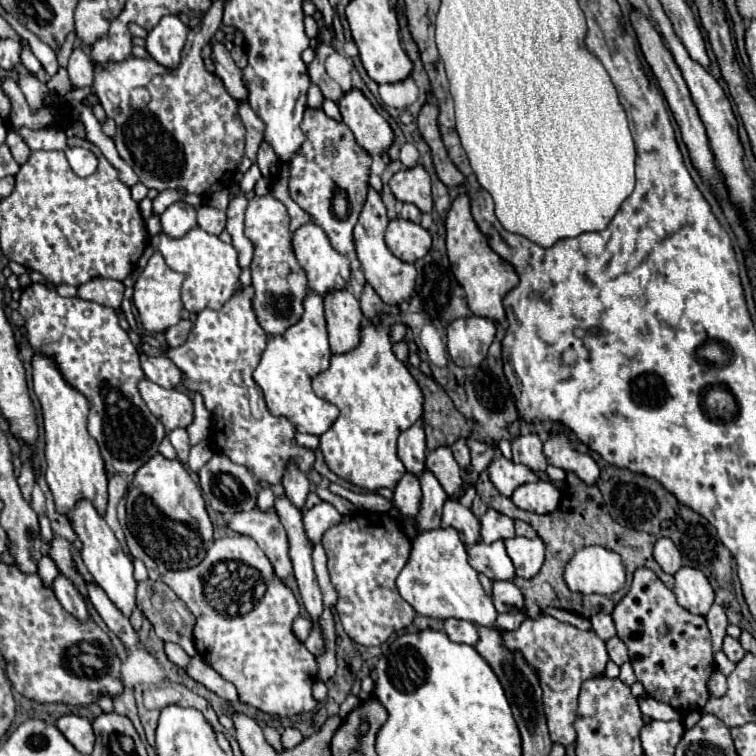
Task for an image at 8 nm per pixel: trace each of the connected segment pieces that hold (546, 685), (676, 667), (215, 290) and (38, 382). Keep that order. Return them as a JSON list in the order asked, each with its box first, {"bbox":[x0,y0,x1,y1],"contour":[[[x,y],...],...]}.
[{"bbox":[501,616,609,746],"contour":[[[539,616],[539,620],[527,618],[517,630],[507,632],[501,630],[503,646],[511,652],[519,652],[523,660],[537,668],[539,684],[543,688],[543,706],[547,716],[547,726],[551,732],[551,740],[563,746],[575,742],[575,712],[577,712],[577,696],[579,688],[585,680],[601,676],[605,672],[605,664],[609,660],[605,642],[595,636],[595,632],[583,632],[571,624],[563,624],[553,616]]]},{"bbox":[615,568,715,710],"contour":[[[637,568],[631,590],[615,606],[617,636],[627,644],[637,680],[645,692],[677,710],[703,710],[709,700],[707,680],[715,670],[707,622],[677,604],[675,594],[649,568]]]},{"bbox":[151,226,241,312],"contour":[[[195,226],[183,238],[171,238],[161,232],[151,238],[151,246],[163,254],[165,262],[175,272],[185,274],[181,298],[189,312],[201,312],[205,308],[219,310],[233,296],[241,268],[237,264],[237,250],[231,244],[225,244],[217,236],[207,234],[203,228]]]},{"bbox":[33,354,107,514],"contour":[[[47,354],[33,356],[33,390],[41,402],[43,424],[45,424],[45,458],[47,458],[47,484],[55,496],[57,510],[61,514],[71,514],[79,498],[89,498],[99,514],[107,506],[107,474],[97,442],[87,432],[89,400],[85,394],[67,384],[55,358]]]}]

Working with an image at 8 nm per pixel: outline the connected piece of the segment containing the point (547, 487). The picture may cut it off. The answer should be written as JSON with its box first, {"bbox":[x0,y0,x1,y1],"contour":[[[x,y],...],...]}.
{"bbox":[511,482,559,514],"contour":[[[529,482],[529,484],[521,484],[511,500],[515,506],[535,512],[535,514],[549,514],[559,506],[559,490],[551,484],[551,482]]]}

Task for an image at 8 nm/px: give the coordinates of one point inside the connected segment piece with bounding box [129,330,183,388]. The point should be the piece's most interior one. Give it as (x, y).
(159, 369)

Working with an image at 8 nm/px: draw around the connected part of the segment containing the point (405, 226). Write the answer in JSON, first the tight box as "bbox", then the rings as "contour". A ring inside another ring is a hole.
{"bbox":[385,218,431,262],"contour":[[[395,218],[389,222],[385,232],[389,250],[403,262],[415,262],[423,258],[431,248],[431,234],[415,222]]]}

